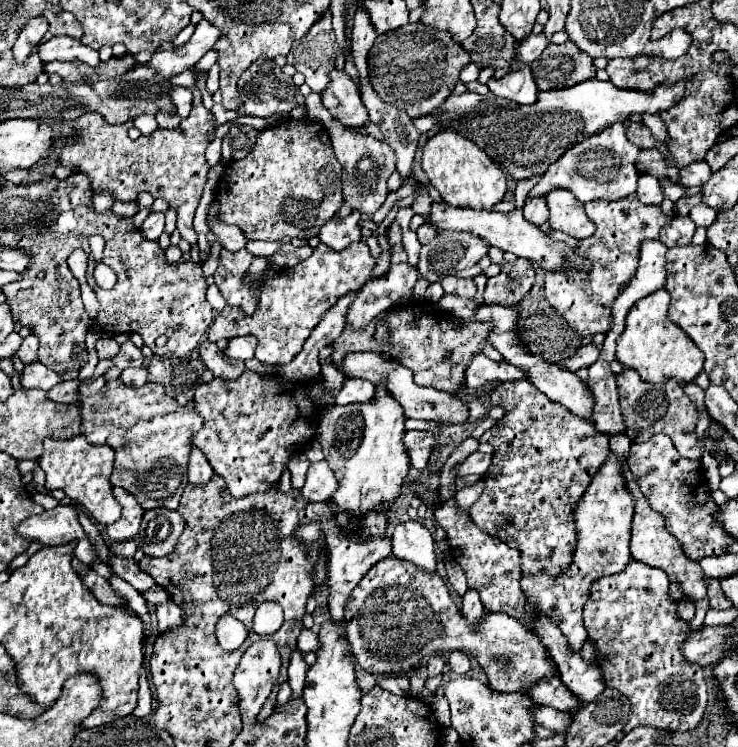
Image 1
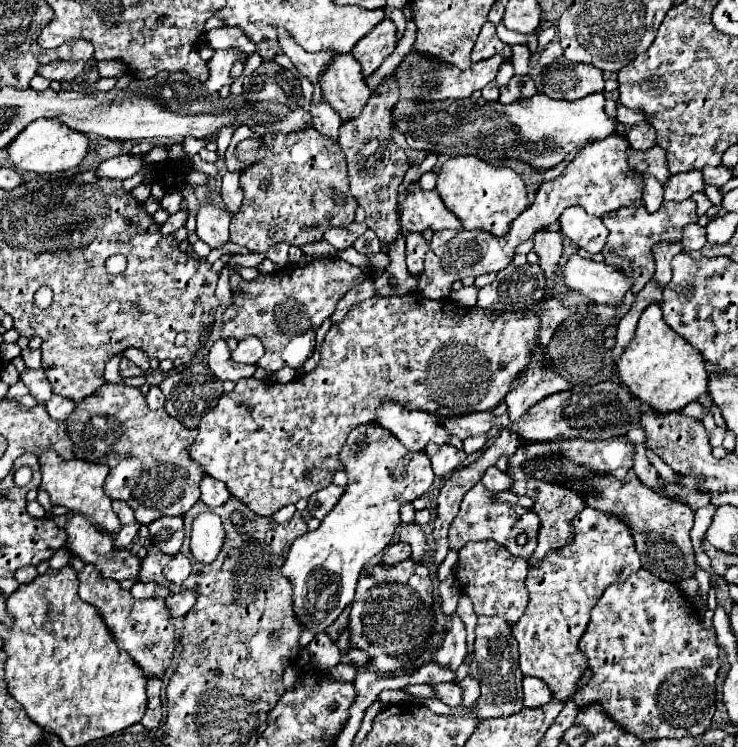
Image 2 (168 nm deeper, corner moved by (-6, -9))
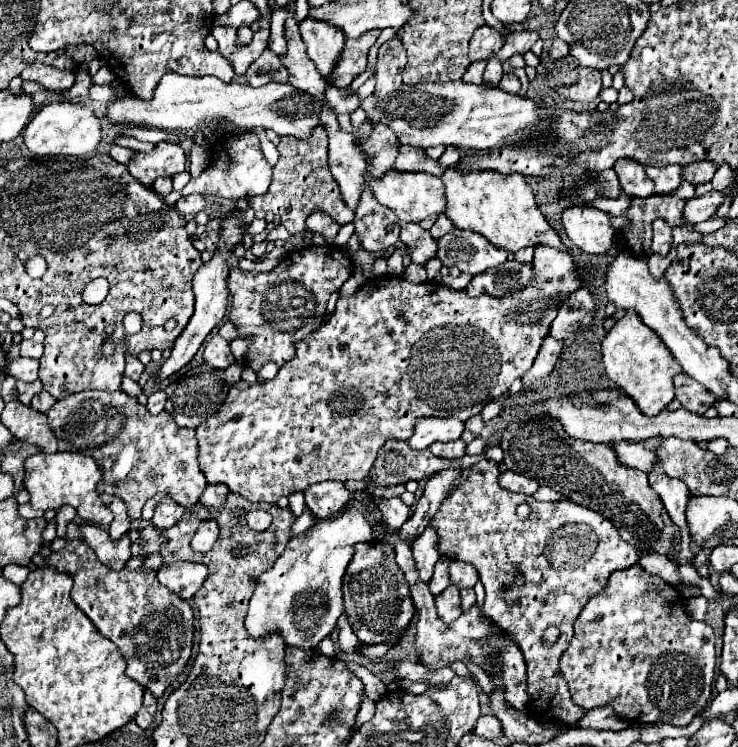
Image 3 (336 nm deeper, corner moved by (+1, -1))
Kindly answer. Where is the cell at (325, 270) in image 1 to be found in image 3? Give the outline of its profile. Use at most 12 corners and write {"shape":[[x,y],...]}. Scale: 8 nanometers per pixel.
{"shape":[[334,247],[268,273],[230,267],[228,321],[246,365],[284,365],[352,273]]}

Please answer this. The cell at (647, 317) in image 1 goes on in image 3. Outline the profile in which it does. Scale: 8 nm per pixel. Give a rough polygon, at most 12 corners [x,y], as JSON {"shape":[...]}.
{"shape":[[636,311],[606,333],[608,379],[656,415],[682,367]]}

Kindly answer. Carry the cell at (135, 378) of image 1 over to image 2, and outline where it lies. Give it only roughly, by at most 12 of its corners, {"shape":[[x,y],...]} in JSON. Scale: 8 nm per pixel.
{"shape":[[151,387],[147,405],[151,411],[165,405],[163,391]]}

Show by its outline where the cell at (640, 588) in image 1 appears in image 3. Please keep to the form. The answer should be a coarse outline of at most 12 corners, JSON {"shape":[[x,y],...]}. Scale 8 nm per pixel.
{"shape":[[640,563],[614,571],[560,659],[572,701],[686,727],[712,627]]}

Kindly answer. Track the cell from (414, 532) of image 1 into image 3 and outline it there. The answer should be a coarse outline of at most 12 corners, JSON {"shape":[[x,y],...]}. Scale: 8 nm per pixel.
{"shape":[[380,499],[380,513],[392,531],[410,517],[402,499]]}

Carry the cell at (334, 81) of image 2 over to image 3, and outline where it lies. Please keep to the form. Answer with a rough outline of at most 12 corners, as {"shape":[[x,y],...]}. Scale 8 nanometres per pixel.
{"shape":[[304,19],[300,35],[310,61],[330,81],[344,49],[334,25]]}

